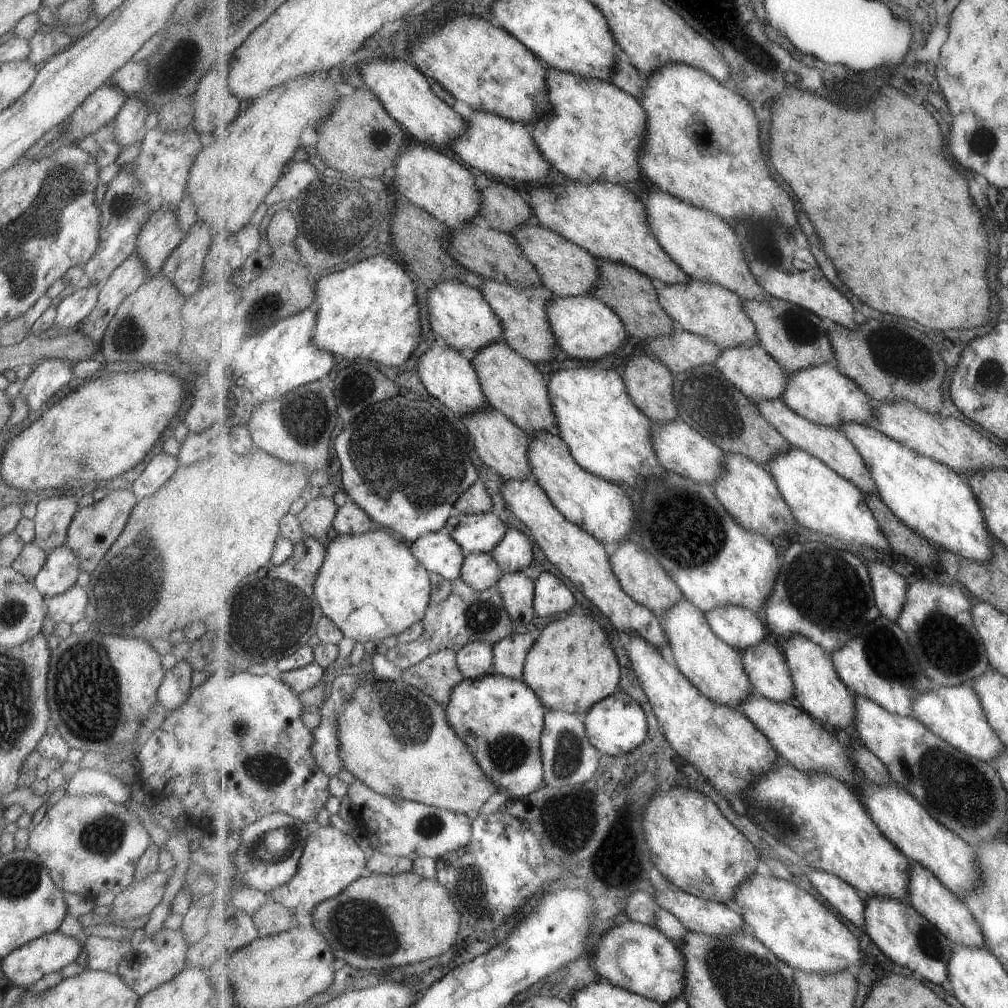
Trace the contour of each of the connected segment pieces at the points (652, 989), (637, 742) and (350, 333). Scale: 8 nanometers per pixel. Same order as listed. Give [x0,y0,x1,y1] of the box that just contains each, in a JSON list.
[[593,919,686,1004],[584,690,649,756],[314,253,423,366]]

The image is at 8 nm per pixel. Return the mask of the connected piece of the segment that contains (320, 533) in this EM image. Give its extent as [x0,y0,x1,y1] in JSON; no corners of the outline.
[298,495,340,540]

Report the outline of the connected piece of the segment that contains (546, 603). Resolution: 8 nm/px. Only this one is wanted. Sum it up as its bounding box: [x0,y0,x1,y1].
[534,572,577,616]

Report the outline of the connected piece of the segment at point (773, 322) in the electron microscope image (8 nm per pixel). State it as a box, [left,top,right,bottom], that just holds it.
[744,295,837,374]

